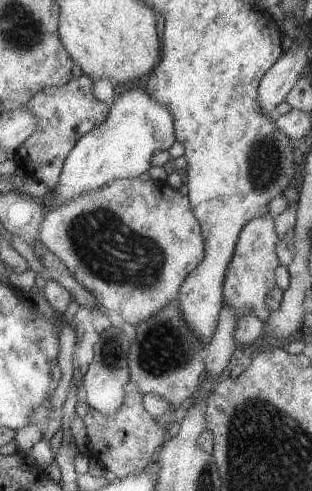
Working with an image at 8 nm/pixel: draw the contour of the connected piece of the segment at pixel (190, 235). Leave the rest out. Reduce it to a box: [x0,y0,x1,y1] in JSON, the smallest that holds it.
[38,177,204,325]

